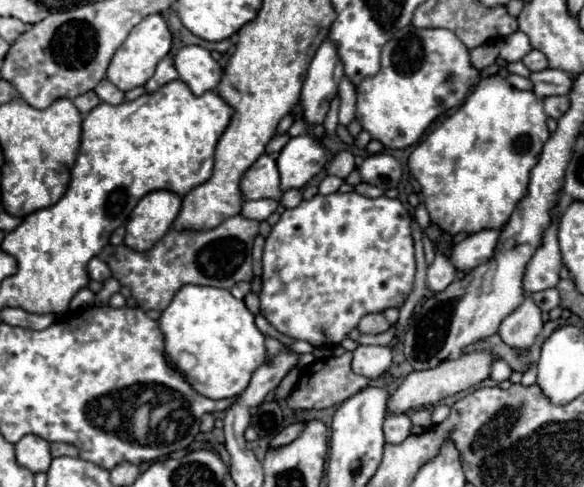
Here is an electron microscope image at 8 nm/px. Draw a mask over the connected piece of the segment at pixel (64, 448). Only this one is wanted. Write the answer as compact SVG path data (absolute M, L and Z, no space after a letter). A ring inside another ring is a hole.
M51 443L51 455L53 457L61 457L61 455L69 455L69 457L77 457L79 449L69 445L69 443Z

